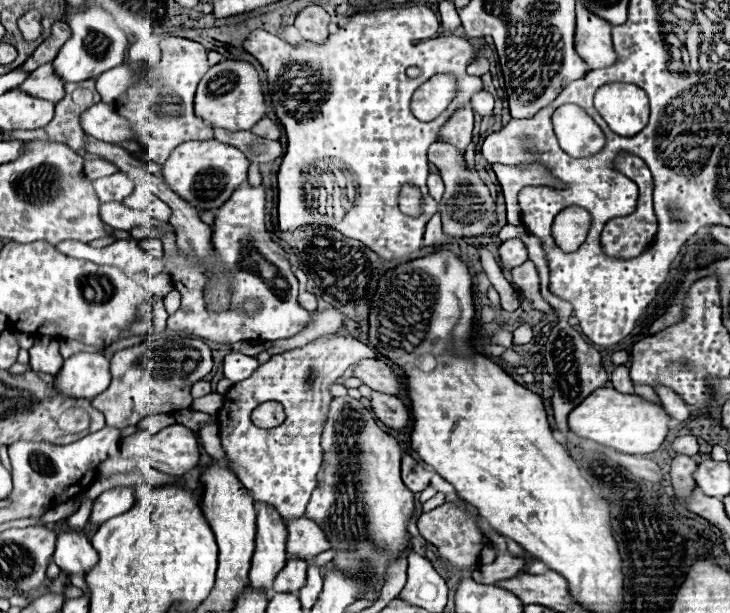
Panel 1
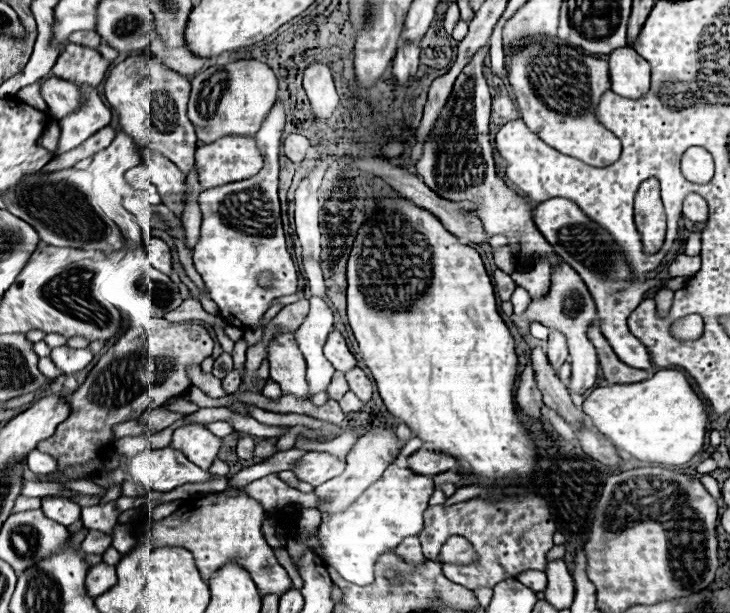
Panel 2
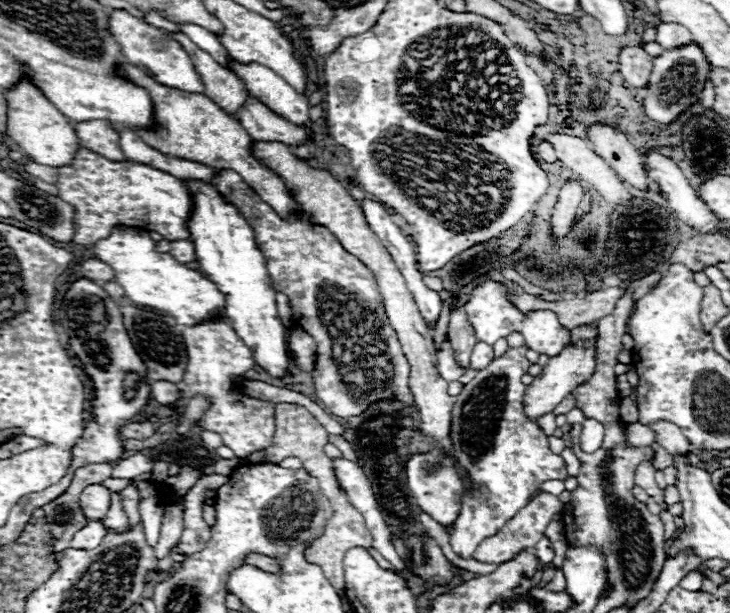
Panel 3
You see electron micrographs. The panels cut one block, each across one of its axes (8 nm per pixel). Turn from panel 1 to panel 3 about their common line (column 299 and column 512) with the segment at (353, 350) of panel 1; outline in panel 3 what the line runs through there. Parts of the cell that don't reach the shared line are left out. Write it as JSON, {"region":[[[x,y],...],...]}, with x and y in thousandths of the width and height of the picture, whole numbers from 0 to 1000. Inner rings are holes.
{"region":[[[723,564],[699,568],[685,584],[677,584],[668,600],[658,604],[647,623],[641,623],[633,639],[625,646],[622,666],[619,666],[619,737],[627,750],[627,760],[641,770],[647,786],[655,793],[655,803],[638,803],[636,809],[636,829],[630,832],[630,842],[616,865],[616,891],[630,910],[644,910],[655,887],[677,874],[712,829],[718,829],[732,806],[737,806],[737,793],[748,783],[773,783],[778,777],[775,757],[770,744],[753,737],[751,731],[751,711],[742,705],[737,688],[723,685],[718,675],[718,636],[721,630],[712,623],[712,617],[723,607],[726,591],[732,594],[737,587],[737,574],[723,571]]]}

